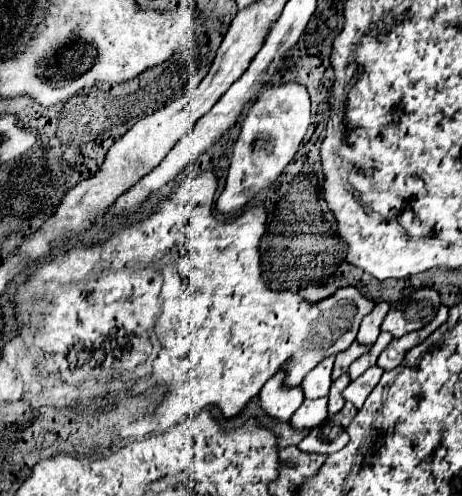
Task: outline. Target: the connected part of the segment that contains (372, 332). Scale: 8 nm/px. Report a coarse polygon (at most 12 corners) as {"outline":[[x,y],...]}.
{"outline":[[376,303],[358,329],[360,345],[378,339],[380,321],[386,317],[388,303]]}

